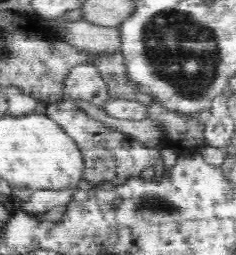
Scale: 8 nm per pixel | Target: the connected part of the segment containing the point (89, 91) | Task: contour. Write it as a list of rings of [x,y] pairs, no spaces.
[[[92,63],[77,64],[63,81],[64,98],[80,99],[104,110],[104,104],[112,100],[106,81]]]

